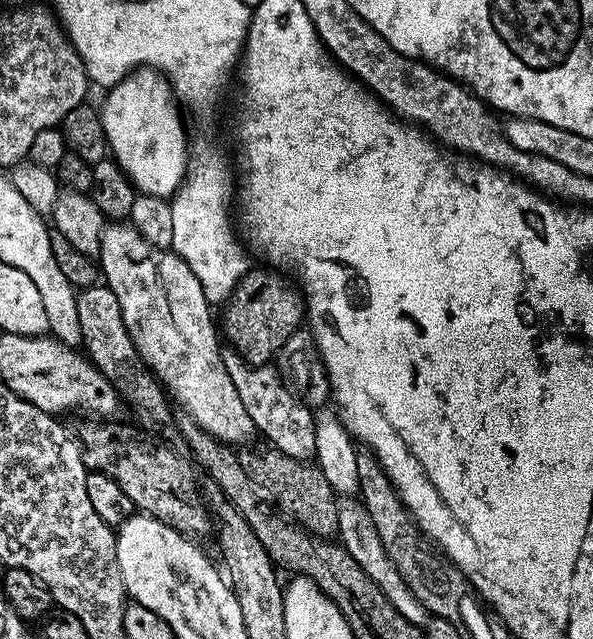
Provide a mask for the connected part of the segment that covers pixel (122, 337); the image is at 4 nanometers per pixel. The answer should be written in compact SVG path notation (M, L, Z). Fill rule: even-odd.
M95 283L78 293L76 315L80 319L82 345L85 356L104 374L138 416L137 424L146 431L159 431L172 421L171 402L162 383L155 377L149 365L142 360L137 347L128 335L124 315L120 311L120 299L104 283Z

